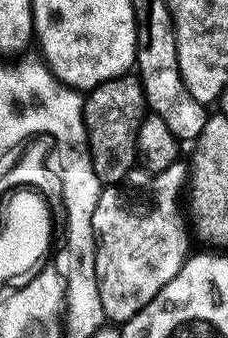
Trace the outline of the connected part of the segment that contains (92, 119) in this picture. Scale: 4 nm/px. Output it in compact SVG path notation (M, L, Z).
M136 75L116 76L84 97L86 138L89 140L91 166L103 186L120 184L138 163L139 126L147 115L143 86Z

